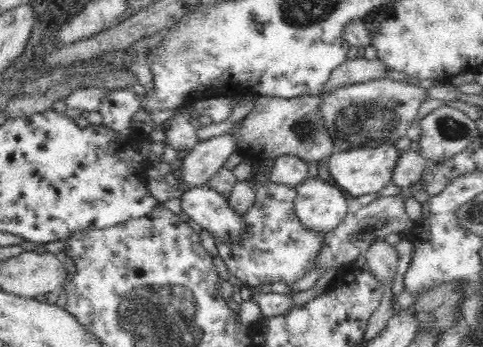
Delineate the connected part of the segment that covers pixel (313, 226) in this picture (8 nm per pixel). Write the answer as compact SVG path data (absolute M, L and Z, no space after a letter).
M319 177L304 179L294 200L296 217L304 227L318 233L330 233L347 216L348 206L344 192Z

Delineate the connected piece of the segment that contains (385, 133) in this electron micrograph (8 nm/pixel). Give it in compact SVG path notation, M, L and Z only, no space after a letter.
M386 76L384 79L343 85L323 93L320 115L334 142L334 152L379 148L384 144L393 145L397 139L406 137L420 105L429 98L427 89L423 84L396 82Z

